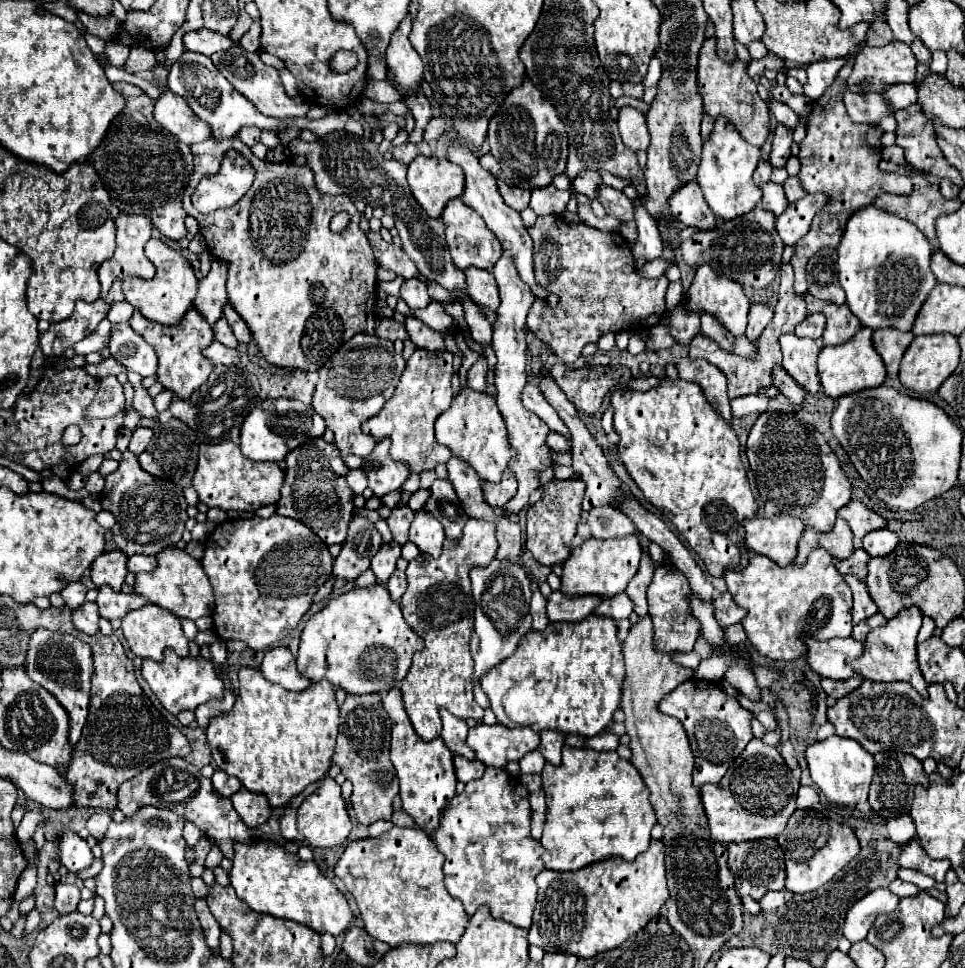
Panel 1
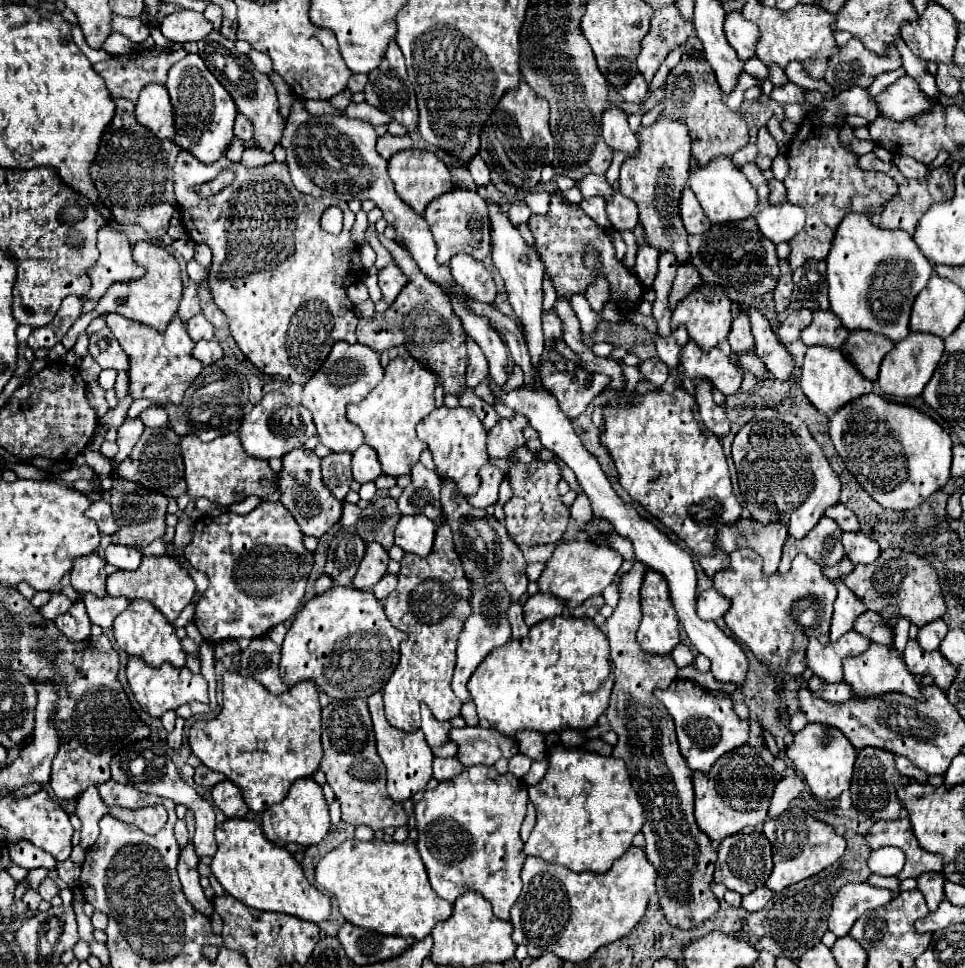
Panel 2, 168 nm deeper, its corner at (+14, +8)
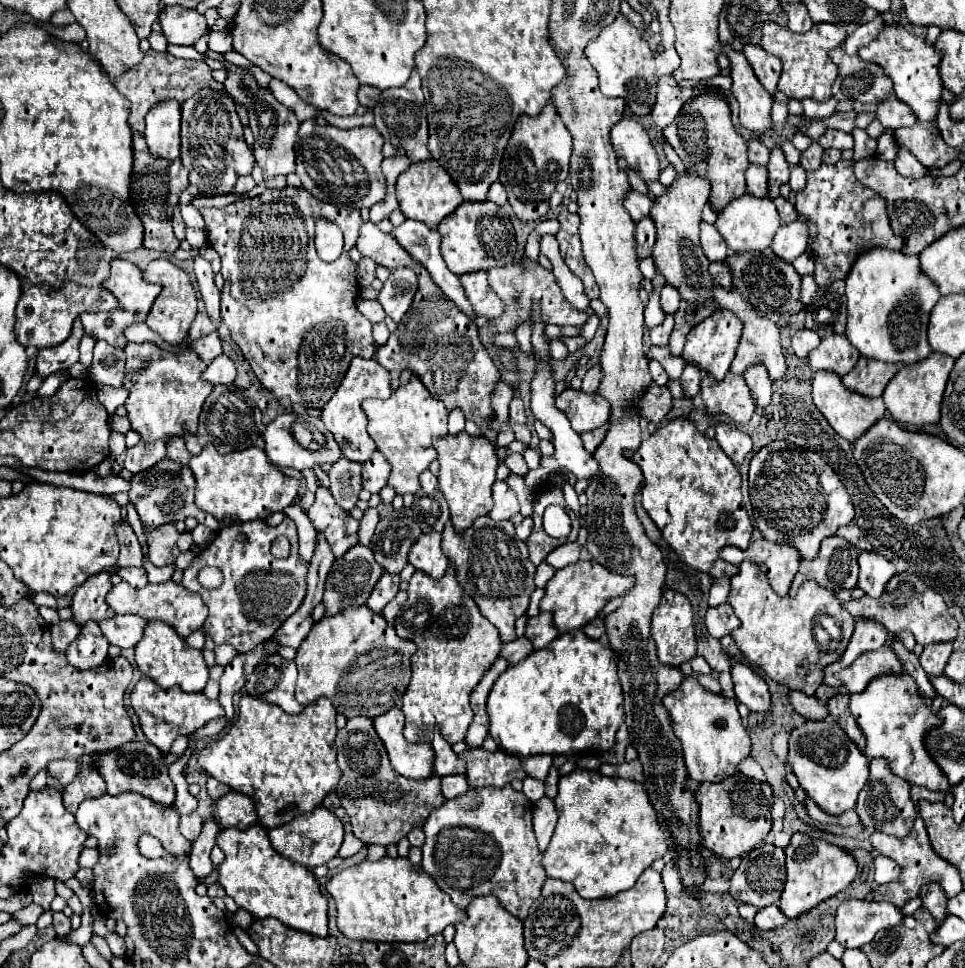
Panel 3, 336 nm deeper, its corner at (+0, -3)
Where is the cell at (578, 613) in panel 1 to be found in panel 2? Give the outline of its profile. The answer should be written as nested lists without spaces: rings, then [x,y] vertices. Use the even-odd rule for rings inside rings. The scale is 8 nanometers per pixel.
[[[534,594],[528,598],[528,602],[524,604],[524,622],[528,626],[534,626],[546,618],[554,618],[560,616],[564,612],[564,602],[554,598],[552,594]]]

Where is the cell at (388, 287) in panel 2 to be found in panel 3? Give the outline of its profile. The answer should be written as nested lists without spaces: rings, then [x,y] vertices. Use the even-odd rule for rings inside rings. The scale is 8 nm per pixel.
[[[394,269],[388,277],[388,281],[384,283],[378,301],[384,307],[386,315],[390,315],[396,323],[406,315],[410,301],[416,293],[416,273],[412,269]]]

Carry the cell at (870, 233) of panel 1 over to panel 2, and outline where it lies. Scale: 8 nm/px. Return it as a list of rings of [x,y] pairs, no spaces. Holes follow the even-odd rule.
[[[848,214],[838,226],[838,232],[832,240],[830,254],[826,258],[828,264],[828,296],[830,296],[830,310],[840,318],[842,326],[850,332],[854,330],[868,330],[886,336],[892,342],[900,342],[910,334],[908,320],[912,312],[912,304],[918,292],[926,286],[932,276],[932,264],[920,254],[914,244],[914,238],[904,230],[882,230],[876,228],[866,214]]]

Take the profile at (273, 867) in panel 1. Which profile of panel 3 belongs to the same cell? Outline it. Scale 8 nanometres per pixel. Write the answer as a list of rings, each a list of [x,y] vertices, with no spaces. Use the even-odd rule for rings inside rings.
[[[252,825],[244,831],[230,827],[220,831],[216,845],[224,851],[224,861],[218,867],[218,881],[238,907],[252,913],[252,917],[276,917],[292,929],[312,933],[316,937],[328,935],[328,899],[320,893],[316,877],[310,869],[278,857],[270,849],[268,831],[262,825]]]

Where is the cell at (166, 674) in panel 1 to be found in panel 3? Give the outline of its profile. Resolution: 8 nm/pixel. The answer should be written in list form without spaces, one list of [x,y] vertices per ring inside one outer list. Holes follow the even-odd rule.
[[[142,677],[136,683],[136,687],[132,689],[132,695],[130,695],[130,703],[132,703],[136,715],[140,717],[142,731],[148,737],[148,741],[152,741],[164,753],[168,753],[172,741],[178,735],[190,735],[196,729],[204,727],[210,719],[224,717],[224,709],[218,703],[218,699],[208,699],[202,691],[200,693],[184,693],[178,685],[174,685],[170,689],[162,689],[150,677]]]

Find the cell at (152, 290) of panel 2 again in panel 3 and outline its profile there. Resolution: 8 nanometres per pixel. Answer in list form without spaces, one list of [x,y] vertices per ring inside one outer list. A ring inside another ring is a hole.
[[[154,259],[146,271],[144,271],[144,279],[146,281],[154,281],[162,285],[160,295],[156,297],[148,317],[146,317],[146,325],[156,331],[166,343],[170,345],[180,345],[186,337],[188,337],[188,329],[190,323],[196,317],[196,291],[192,287],[192,281],[188,277],[186,271],[182,271],[180,267],[176,267],[172,261],[168,259]]]

